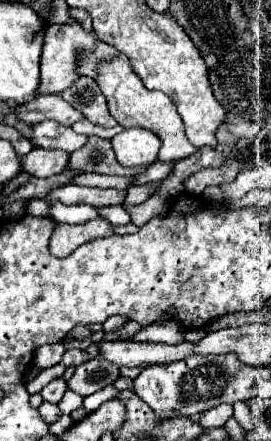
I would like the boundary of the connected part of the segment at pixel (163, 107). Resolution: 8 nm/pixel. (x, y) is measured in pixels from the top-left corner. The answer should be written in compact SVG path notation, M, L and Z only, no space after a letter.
M120 57L120 59L114 59L106 65L100 65L100 73L98 73L96 81L98 81L98 85L100 85L100 89L108 101L110 115L122 127L144 127L144 129L148 129L160 137L160 141L162 141L160 155L158 155L160 161L176 163L176 161L186 159L198 151L198 147L194 147L188 141L186 131L184 131L184 123L178 117L178 111L176 111L174 103L168 99L168 95L164 95L162 91L144 89L140 77L134 73L134 69L126 57Z

